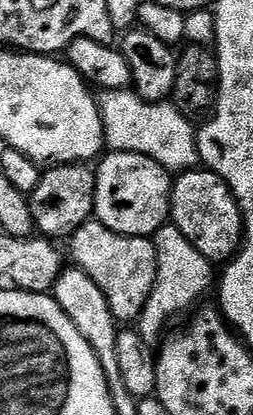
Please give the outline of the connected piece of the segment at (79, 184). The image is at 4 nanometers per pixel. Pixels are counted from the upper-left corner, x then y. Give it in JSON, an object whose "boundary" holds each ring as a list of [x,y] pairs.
{"boundary":[[[87,164],[44,169],[29,201],[35,230],[42,237],[52,240],[70,239],[77,228],[81,228],[81,224],[92,221],[95,213],[95,170]]]}

